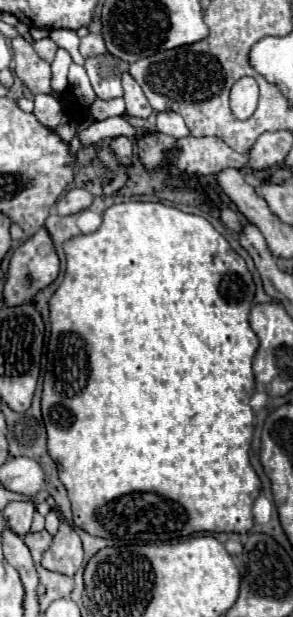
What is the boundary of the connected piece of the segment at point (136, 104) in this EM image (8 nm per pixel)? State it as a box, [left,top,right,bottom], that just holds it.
[122,72,152,118]

